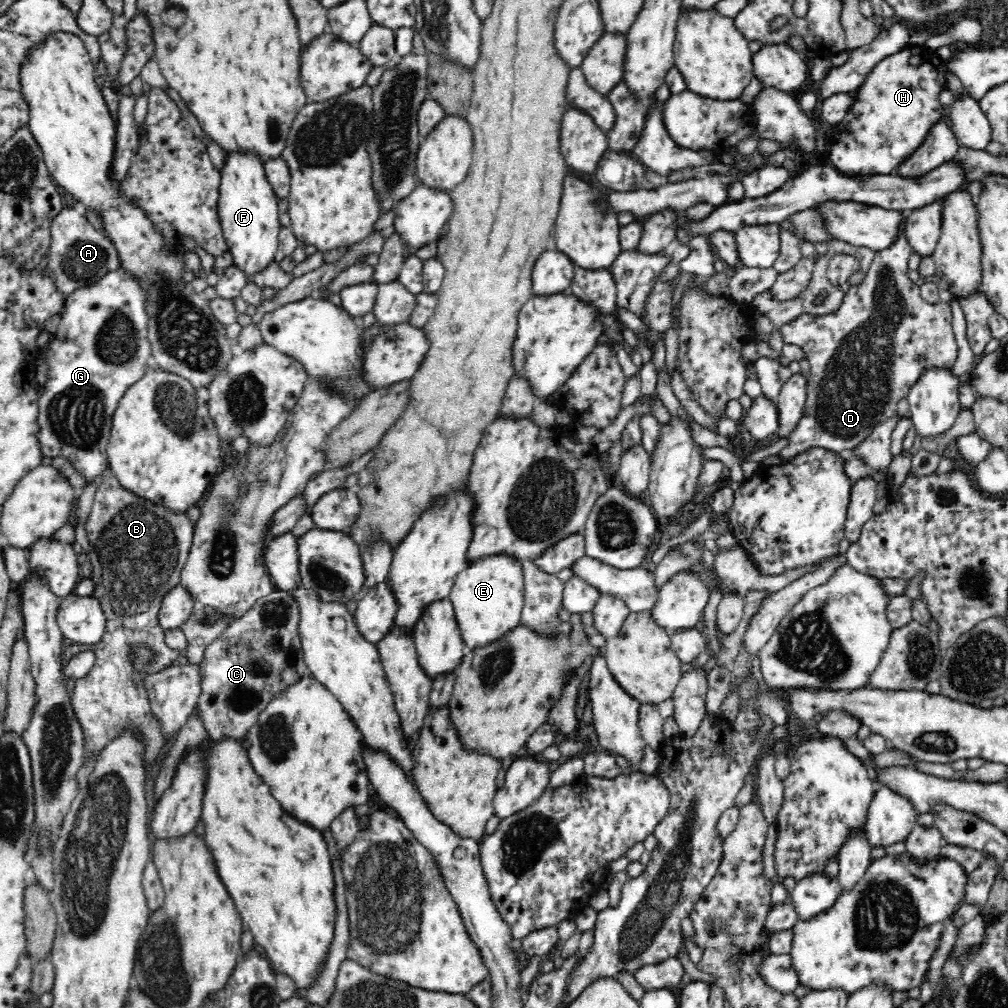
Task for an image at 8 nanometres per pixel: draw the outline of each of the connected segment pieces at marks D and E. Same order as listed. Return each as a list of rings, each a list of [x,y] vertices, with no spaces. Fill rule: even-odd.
[[[905,223],[900,226],[901,237],[890,249],[876,253],[857,287],[845,293],[841,308],[823,316],[802,314],[778,327],[780,336],[788,344],[800,346],[810,363],[807,399],[802,416],[789,430],[786,446],[777,458],[789,460],[812,448],[850,453],[858,449],[869,434],[884,419],[896,412],[896,404],[906,398],[910,387],[926,368],[952,368],[958,358],[958,345],[952,331],[951,307],[946,302],[931,304],[921,297],[919,286],[909,279],[908,258],[914,252],[905,237]]]
[[[510,553],[484,555],[482,558],[474,560],[474,562],[470,562],[462,572],[457,574],[455,584],[448,595],[452,599],[452,603],[454,603],[456,620],[458,621],[458,626],[467,651],[480,648],[480,646],[486,646],[486,643],[494,642],[506,631],[520,624],[525,597],[523,574],[523,563],[518,561]]]

